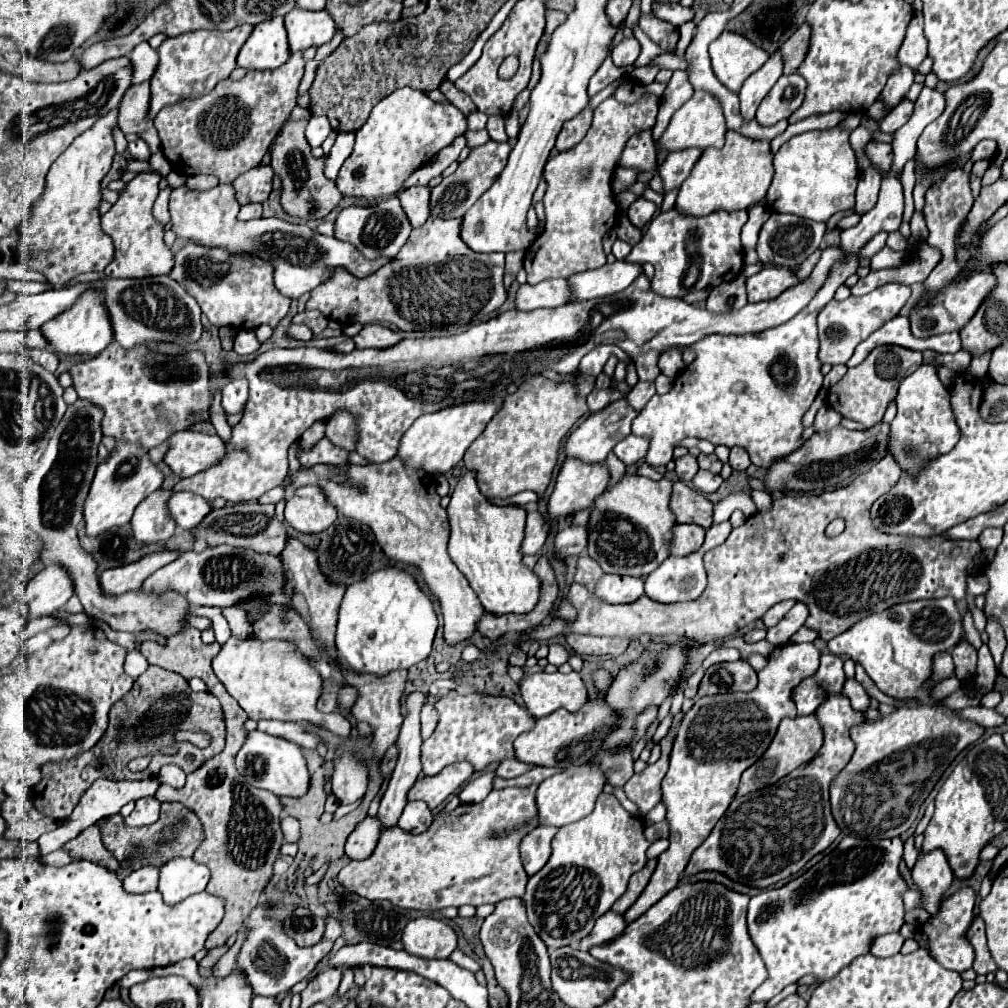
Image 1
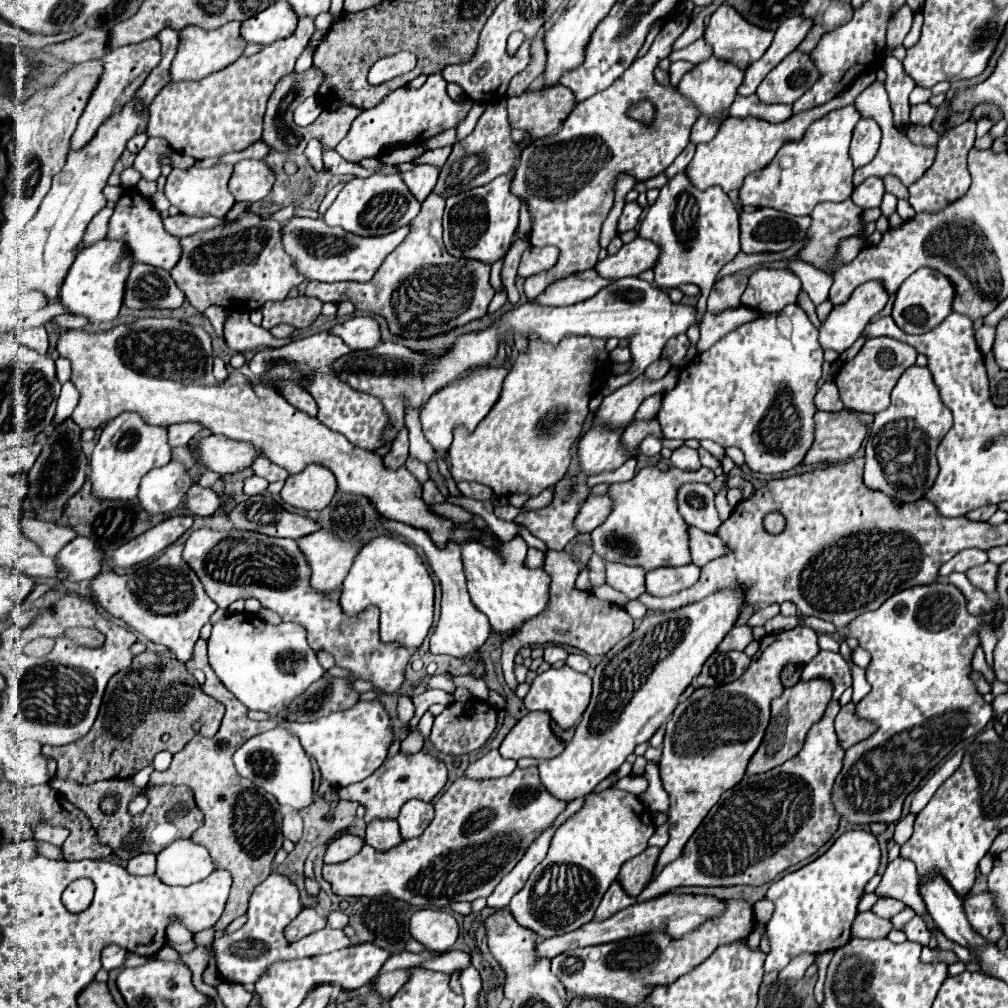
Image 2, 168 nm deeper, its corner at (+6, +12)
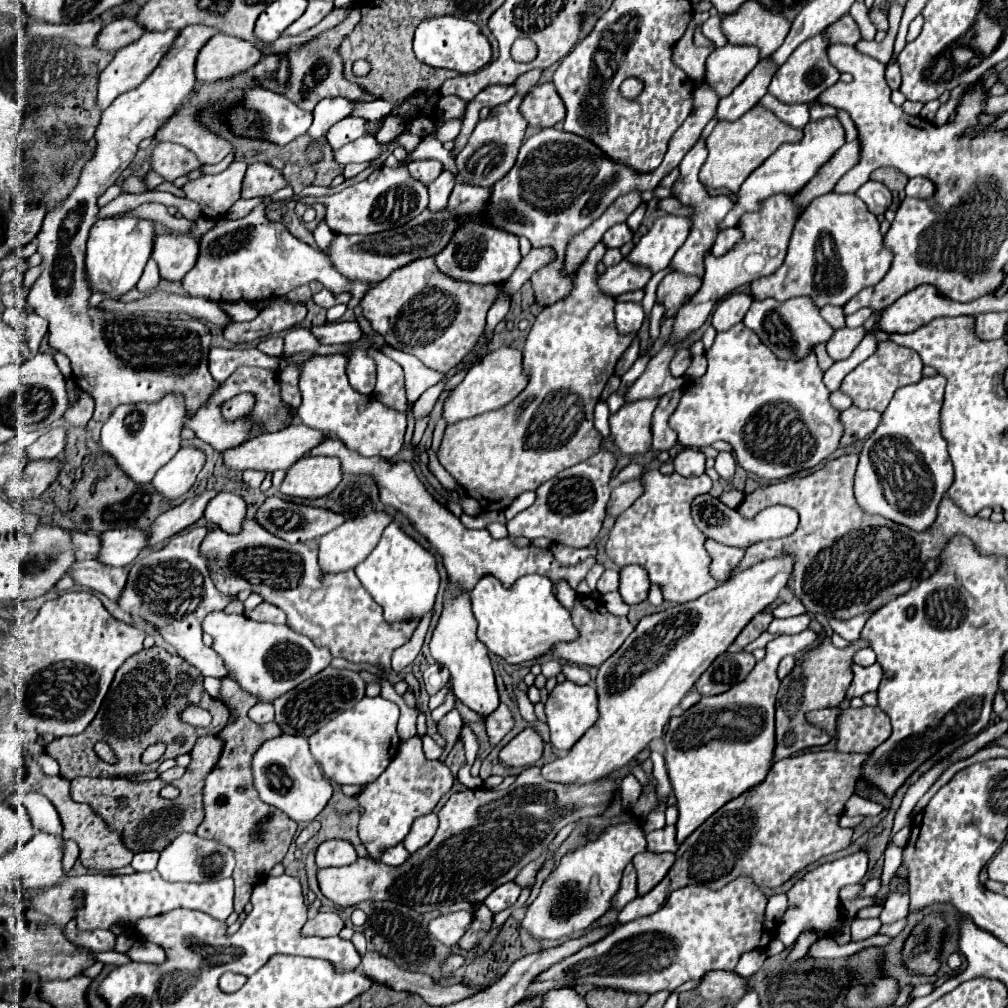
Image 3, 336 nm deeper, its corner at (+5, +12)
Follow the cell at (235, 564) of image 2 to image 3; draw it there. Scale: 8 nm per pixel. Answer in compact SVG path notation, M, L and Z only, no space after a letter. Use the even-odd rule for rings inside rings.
M246 520L240 534L226 534L220 528L212 528L202 544L202 550L210 560L210 574L216 588L234 596L232 604L226 608L228 614L240 612L240 602L236 598L240 590L260 594L266 602L288 614L288 626L292 630L308 636L320 648L330 648L336 658L378 664L390 672L392 652L406 644L418 626L418 620L386 624L382 608L362 588L354 568L340 574L322 572L318 564L318 540L290 544L272 536L256 520Z

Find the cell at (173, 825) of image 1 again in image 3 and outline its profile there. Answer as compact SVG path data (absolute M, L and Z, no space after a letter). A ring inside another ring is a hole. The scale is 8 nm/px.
M202 736L196 746L192 748L192 762L186 768L186 774L172 782L180 790L176 800L166 800L160 796L160 790L166 786L164 780L152 780L144 784L132 784L124 778L76 778L72 780L70 792L72 800L92 806L98 816L116 832L122 832L124 844L132 852L140 850L164 850L178 834L182 832L196 832L204 818L204 804L202 804L202 788L208 772L212 772L218 756L222 752L220 736ZM124 800L124 804L120 804Z

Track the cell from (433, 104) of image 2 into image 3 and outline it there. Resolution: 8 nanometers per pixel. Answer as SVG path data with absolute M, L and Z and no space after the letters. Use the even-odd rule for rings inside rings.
M348 118L348 120L340 120L338 124L334 124L326 136L328 144L336 150L360 136L366 134L366 120L362 118Z

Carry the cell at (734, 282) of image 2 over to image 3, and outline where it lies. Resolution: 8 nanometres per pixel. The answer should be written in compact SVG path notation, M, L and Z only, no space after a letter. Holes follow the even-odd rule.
M730 294L728 298L724 298L712 314L712 326L716 328L716 332L724 332L734 324L742 322L744 312L748 312L750 304L752 298L748 294Z

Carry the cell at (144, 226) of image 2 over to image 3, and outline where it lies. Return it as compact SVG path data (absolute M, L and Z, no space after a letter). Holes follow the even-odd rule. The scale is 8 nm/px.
M156 234L152 258L160 268L160 278L182 280L186 272L196 264L196 252L200 252L198 238Z

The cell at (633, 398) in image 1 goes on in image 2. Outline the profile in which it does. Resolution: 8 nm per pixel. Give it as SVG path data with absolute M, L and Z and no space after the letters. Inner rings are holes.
M657 360L657 362L653 362L645 372L643 372L643 376L647 378L647 380L659 380L659 378L663 378L667 372L669 372L669 368L671 368L671 364L665 360Z

